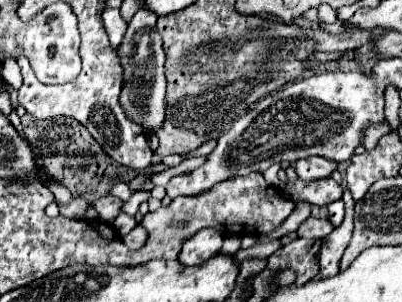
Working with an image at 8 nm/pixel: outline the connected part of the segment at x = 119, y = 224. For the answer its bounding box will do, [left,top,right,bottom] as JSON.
[113,213,137,237]

